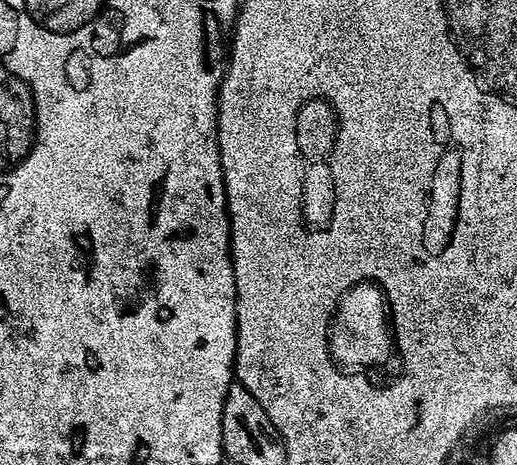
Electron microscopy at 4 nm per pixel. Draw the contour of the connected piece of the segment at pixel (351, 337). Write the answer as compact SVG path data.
M354 284L338 297L328 325L328 343L334 363L350 370L370 370L366 368L374 368L392 356L392 325L386 297L378 285Z

